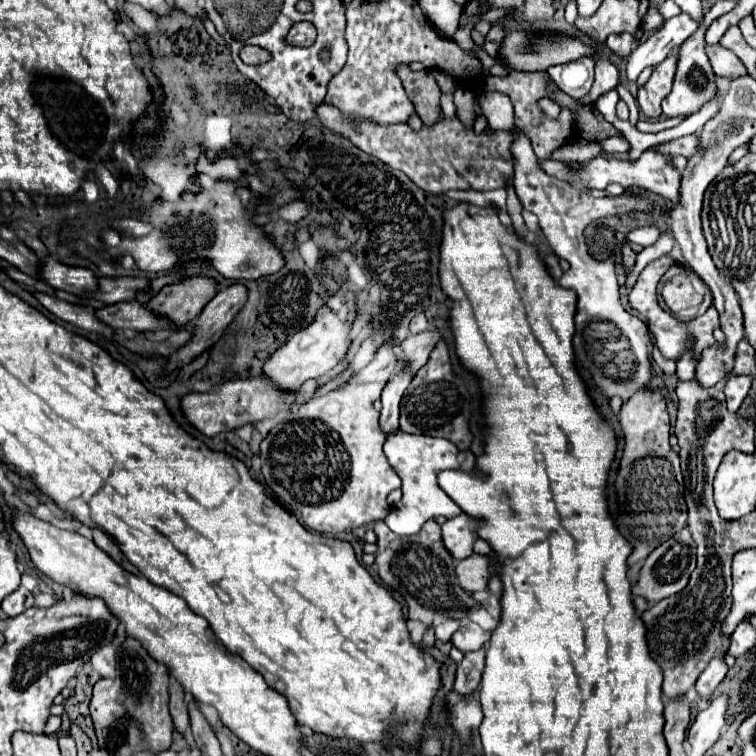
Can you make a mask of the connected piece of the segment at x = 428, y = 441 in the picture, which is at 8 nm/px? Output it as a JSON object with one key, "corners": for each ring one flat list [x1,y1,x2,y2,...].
{"corners":[[397,432,395,436,387,438,385,454,389,458,389,464,395,468,395,472,399,474,399,478,403,482,401,484,403,496,395,504,395,510,389,510,387,520,385,520,387,526,391,528,391,532,395,532,399,536,411,536,411,534,419,532,419,528,435,516,453,518,453,516,461,514,459,506,451,498,447,498,447,494,439,488,437,474,445,468,465,470,465,472,475,470,475,456,469,450,463,452,463,450,455,448,455,444,451,444,445,438]]}

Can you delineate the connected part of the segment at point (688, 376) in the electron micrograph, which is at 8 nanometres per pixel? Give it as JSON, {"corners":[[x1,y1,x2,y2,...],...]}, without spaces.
{"corners":[[685,350,677,362,677,378,679,380,693,380,695,378,695,368,697,368,699,356,695,352]]}

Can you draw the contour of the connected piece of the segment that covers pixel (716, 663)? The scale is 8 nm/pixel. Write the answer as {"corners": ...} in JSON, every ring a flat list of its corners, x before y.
{"corners":[[721,656,711,658,709,666,701,672,701,676,697,678,697,684,695,684,699,698,711,698,713,690,717,688,717,684,725,678,727,670,729,670,727,668,727,662]]}

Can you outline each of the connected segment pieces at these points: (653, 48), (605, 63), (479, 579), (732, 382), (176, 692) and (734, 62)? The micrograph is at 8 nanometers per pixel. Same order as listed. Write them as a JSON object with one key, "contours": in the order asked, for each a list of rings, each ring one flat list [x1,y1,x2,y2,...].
{"contours":[[[685,12,669,18,655,34,651,34,645,42,641,42,631,52,631,56,627,60,627,78,629,78,629,82,635,82,637,76,647,66,663,62,697,28,699,28,699,22,695,18,691,18,689,14,685,14]],[[599,58,599,60,595,60,595,82,593,82,591,90,589,90,587,96,583,96,577,102,583,104,583,106,585,104,595,104,595,100,601,94,613,90,617,86,617,82,619,82,619,70,617,70,617,66,613,62,609,62,609,60]],[[471,554,465,560,459,560,455,566,457,582,465,592,477,592,487,588,489,580,489,558]],[[731,376,725,384,725,398,727,398,727,408,731,412,737,412,741,402,745,400,747,392,751,388,751,376]],[[175,684,173,690,171,690,169,708,171,708,171,718,173,718,177,732,185,732,189,728,189,714,187,714,187,706,185,706,183,696,185,696,183,688,179,684]],[[705,44,705,54,709,56,711,68,715,72,715,76,725,76,725,78,735,78,735,76,743,76,747,74,747,68,741,64,741,60,727,48,723,48,721,44]]]}

